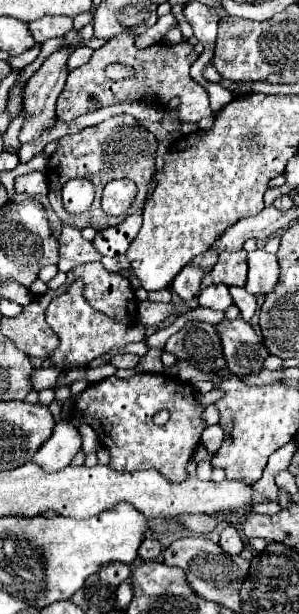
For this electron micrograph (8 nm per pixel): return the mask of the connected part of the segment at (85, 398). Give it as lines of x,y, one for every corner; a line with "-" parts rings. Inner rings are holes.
137,373
131,379
107,377
89,385
75,397
69,423
73,427
79,427
81,423
93,427
99,443
111,453
111,469
157,469
169,481
177,483
185,479
187,463
193,457
195,447
201,443
201,433
207,427
203,411
205,405
197,401
197,391
191,383
181,383
177,377
167,379
163,373
-
163,409
169,411
171,417
165,425
155,425
153,415

